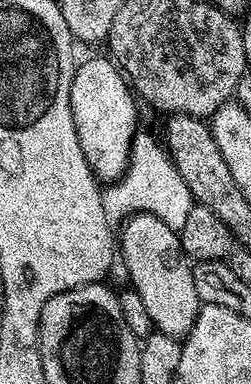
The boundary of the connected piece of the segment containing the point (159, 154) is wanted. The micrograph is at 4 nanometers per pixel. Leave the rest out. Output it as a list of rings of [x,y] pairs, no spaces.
[[[142,131],[134,133],[130,147],[130,165],[126,168],[126,173],[113,185],[114,193],[105,197],[109,219],[122,222],[136,212],[147,212],[163,220],[173,232],[181,233],[184,222],[188,219],[188,210],[195,205],[194,200],[159,137],[157,140],[152,133]]]

